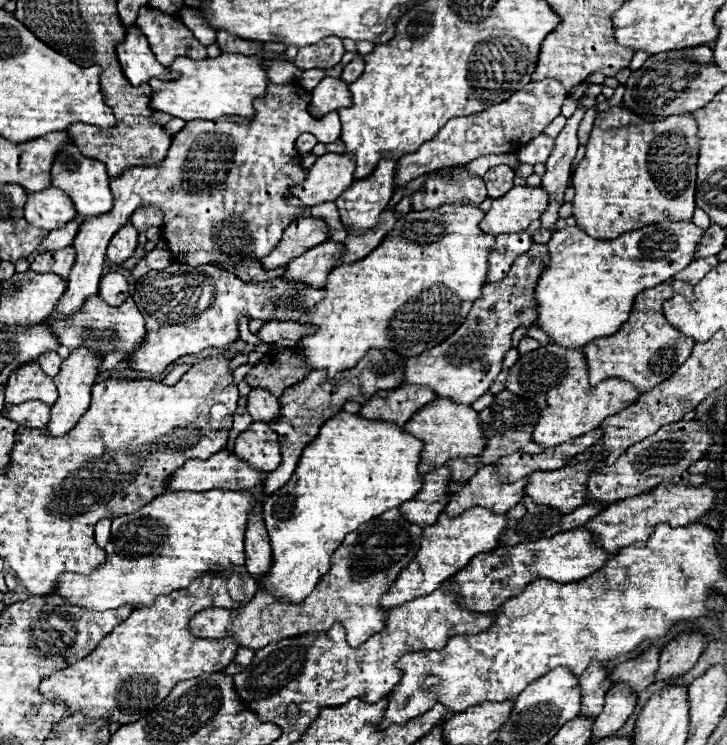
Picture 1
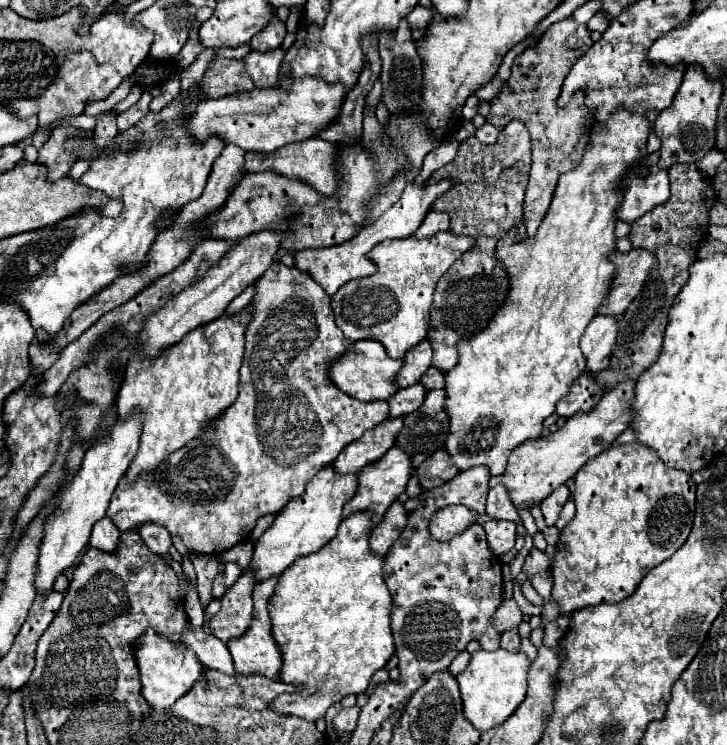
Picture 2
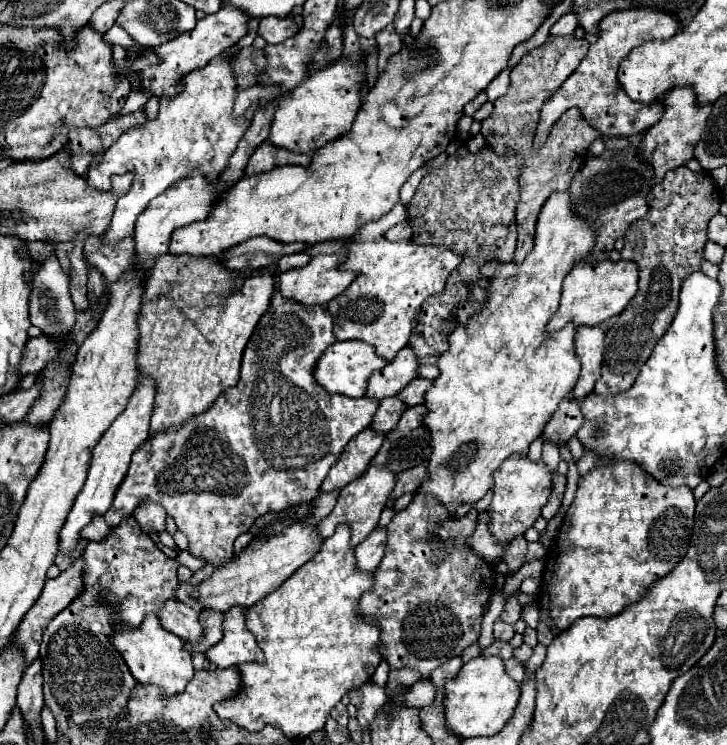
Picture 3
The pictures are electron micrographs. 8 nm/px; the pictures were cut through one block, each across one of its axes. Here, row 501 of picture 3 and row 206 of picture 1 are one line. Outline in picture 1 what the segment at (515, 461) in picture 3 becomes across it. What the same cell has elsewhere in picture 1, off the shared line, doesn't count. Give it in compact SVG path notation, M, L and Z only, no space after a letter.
M514 186L508 194L496 198L486 212L480 228L488 234L522 232L532 220L538 220L546 210L548 194L542 186Z

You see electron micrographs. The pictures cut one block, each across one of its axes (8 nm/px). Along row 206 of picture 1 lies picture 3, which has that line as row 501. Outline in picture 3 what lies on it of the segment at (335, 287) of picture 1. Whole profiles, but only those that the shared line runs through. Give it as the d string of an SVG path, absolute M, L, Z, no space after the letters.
M554 192L542 206L536 222L534 248L528 252L524 262L500 264L492 260L480 268L480 274L490 280L490 296L480 312L450 332L450 348L438 360L440 376L424 394L424 404L430 408L430 412L426 412L426 428L430 428L432 454L428 460L430 478L420 484L418 494L436 496L436 500L446 506L450 518L458 518L456 510L460 506L476 504L484 498L492 486L494 470L498 470L506 456L528 454L528 446L542 434L550 414L554 414L564 396L572 392L580 376L580 360L574 352L576 328L568 324L566 328L548 334L546 324L558 308L562 280L572 270L576 260L588 256L594 248L594 240L596 228L574 216L570 194Z

